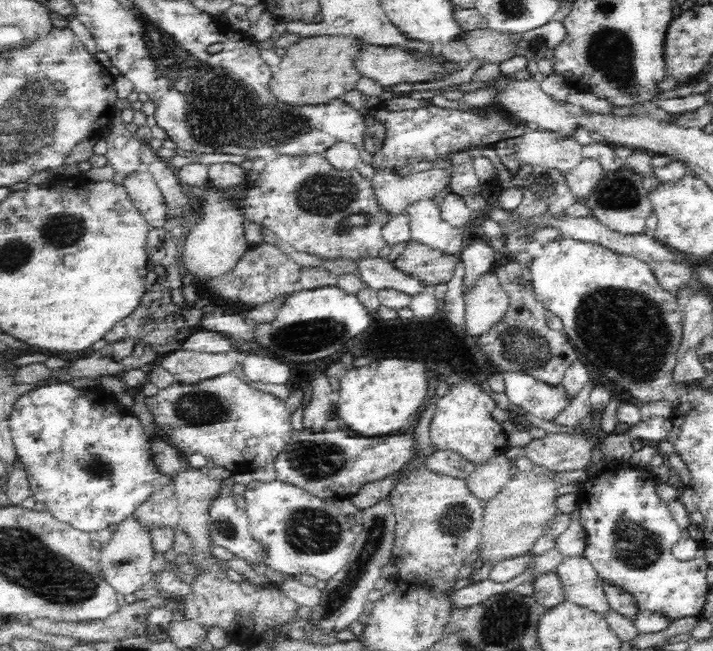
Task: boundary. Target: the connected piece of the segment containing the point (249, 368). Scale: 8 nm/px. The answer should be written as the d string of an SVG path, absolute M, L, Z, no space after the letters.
M248 354L244 358L244 374L246 379L258 384L283 384L288 383L291 370L288 364L282 364L280 360L268 358L268 356L258 356L258 354Z

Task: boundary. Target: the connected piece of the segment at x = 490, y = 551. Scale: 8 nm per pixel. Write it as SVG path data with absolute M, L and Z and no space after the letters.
M536 469L530 472L516 473L500 493L484 502L481 538L476 551L479 559L486 564L498 564L502 560L526 554L544 535L544 525L556 515L555 504L558 498L558 487L552 475Z

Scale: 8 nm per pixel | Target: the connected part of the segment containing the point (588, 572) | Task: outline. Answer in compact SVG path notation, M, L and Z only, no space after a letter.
M585 555L562 556L555 573L564 585L566 601L585 606L602 615L610 607L602 589L602 579Z

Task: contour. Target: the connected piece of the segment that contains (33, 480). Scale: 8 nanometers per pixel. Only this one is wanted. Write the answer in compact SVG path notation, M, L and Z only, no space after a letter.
M58 383L37 386L12 405L9 430L36 503L46 505L46 511L54 518L82 532L93 534L112 529L132 515L156 490L172 482L171 477L158 473L150 439L140 422L106 391L88 392Z

